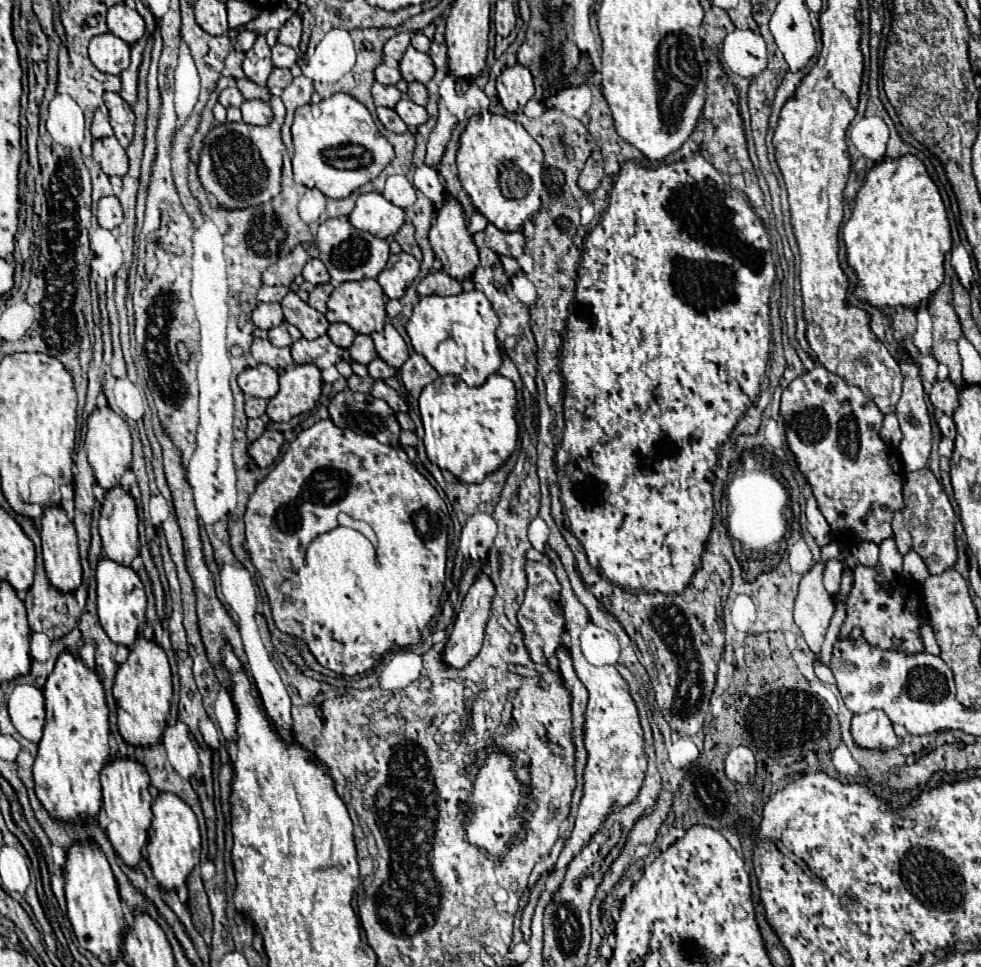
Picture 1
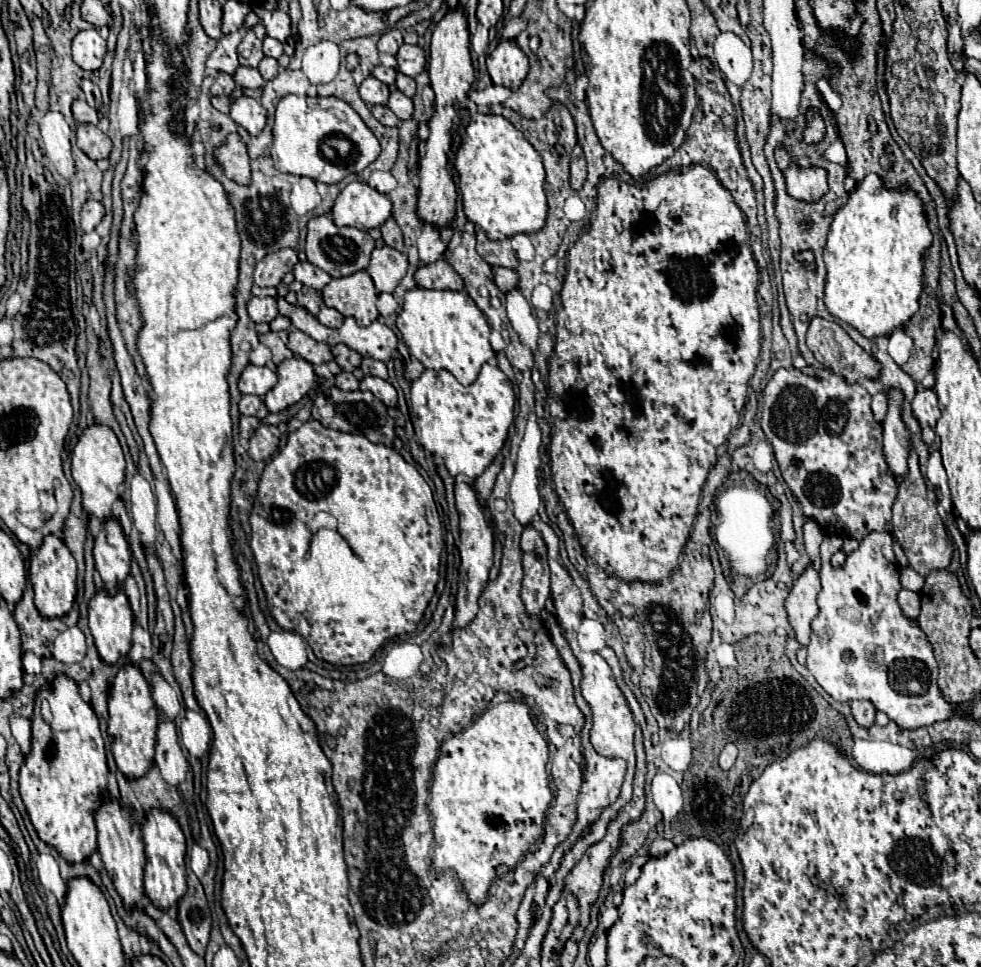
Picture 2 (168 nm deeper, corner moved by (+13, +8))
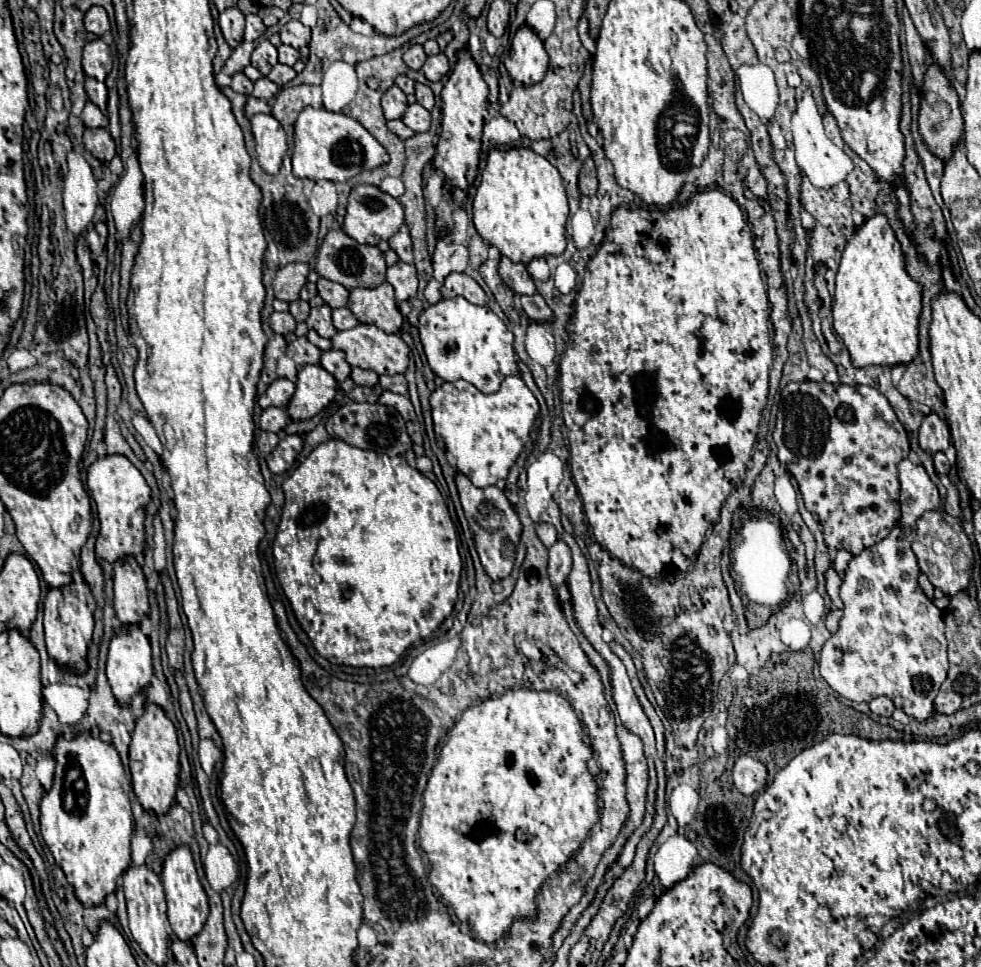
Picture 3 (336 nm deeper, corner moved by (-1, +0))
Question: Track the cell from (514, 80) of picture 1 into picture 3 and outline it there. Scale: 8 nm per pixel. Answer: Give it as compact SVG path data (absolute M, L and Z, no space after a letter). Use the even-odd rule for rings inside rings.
M521 26L515 32L511 50L505 58L505 66L511 78L523 82L525 86L543 80L549 66L549 58L543 48L543 40L535 30L531 30L529 26Z

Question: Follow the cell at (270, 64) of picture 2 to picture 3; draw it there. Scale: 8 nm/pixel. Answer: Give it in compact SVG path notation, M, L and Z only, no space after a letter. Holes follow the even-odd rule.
M275 64L273 68L271 68L271 72L269 72L269 80L271 82L275 82L279 88L283 88L285 84L289 84L293 78L295 78L297 74L295 74L295 70L291 68L291 66L285 66L285 64Z

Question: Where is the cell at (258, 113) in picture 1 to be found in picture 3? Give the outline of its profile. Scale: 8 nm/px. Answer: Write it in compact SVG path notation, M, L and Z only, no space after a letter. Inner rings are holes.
M271 114L251 116L251 128L257 142L257 160L267 174L277 174L287 154L287 136L283 126Z

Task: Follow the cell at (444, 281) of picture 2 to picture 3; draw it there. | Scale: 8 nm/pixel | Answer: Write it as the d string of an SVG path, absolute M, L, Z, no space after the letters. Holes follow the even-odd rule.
M451 272L447 278L445 278L445 284L443 284L443 298L455 298L455 296L463 296L467 298L469 302L473 304L479 304L479 306L485 306L487 304L487 294L483 292L483 288L467 274L457 274L457 272Z

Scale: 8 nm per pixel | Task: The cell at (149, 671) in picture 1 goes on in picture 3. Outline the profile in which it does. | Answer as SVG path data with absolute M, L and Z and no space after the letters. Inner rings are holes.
M149 704L143 710L141 718L137 720L129 748L129 758L131 758L129 768L131 768L133 790L141 806L157 816L167 814L167 810L175 802L175 792L179 788L181 764L179 764L179 744L177 744L175 726L159 706Z

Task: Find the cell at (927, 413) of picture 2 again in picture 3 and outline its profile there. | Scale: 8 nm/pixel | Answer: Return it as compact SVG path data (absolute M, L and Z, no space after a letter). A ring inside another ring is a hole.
M927 414L919 428L919 446L925 452L935 454L935 452L947 450L949 440L951 440L951 434L947 424L937 414Z

